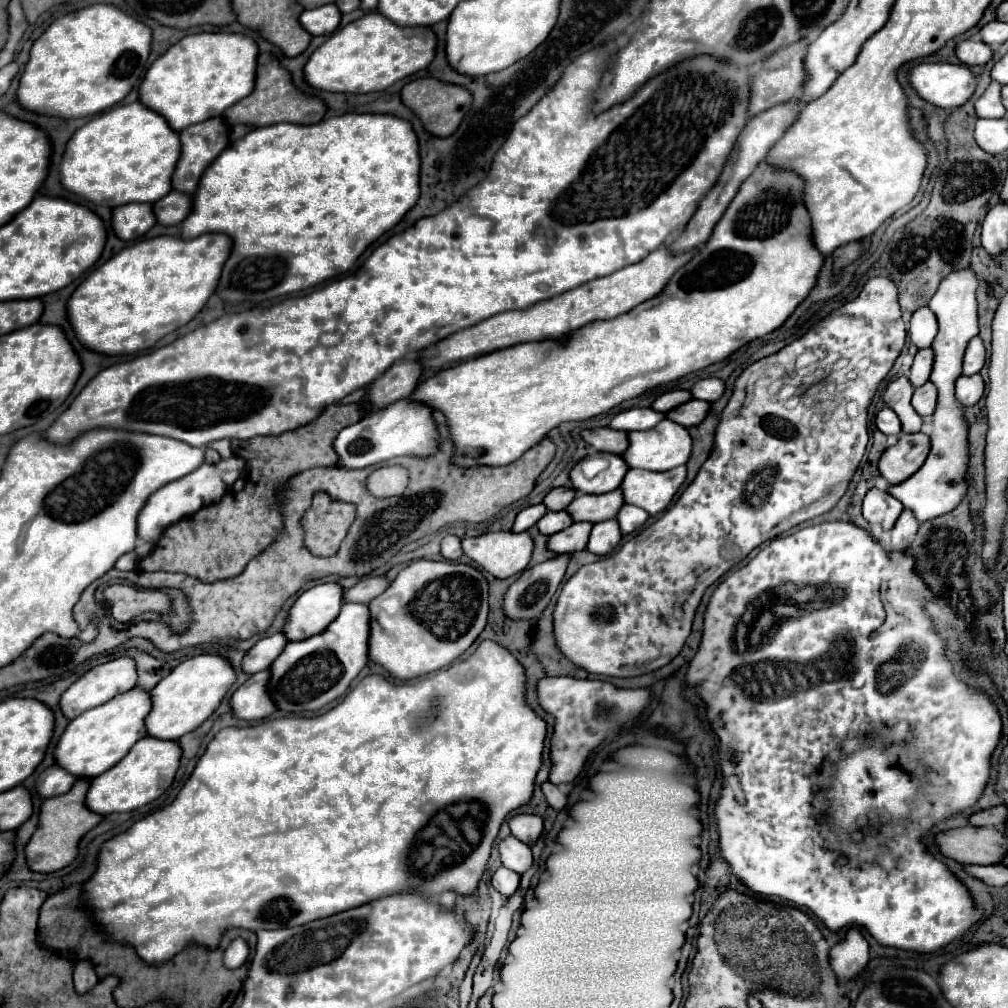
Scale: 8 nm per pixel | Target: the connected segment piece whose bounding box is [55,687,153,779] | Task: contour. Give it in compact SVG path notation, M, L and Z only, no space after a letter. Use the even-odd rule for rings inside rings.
M135 687L133 691L125 691L105 705L99 705L91 711L81 713L77 719L73 719L65 733L61 735L57 749L55 749L55 759L57 765L65 767L69 773L77 777L87 777L93 779L111 767L115 767L127 753L129 749L143 737L147 737L145 729L145 717L149 715L153 707L151 693L147 689Z

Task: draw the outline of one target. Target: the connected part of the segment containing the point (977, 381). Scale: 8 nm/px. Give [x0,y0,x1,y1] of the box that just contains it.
[955,373,985,407]

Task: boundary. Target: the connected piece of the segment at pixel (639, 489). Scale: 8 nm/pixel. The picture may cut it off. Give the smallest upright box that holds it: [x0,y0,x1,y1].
[621,465,687,515]

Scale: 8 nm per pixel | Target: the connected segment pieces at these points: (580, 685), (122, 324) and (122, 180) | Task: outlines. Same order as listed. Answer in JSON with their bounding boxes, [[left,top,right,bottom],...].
[[537,677,653,785],[67,233,231,355],[61,101,181,205]]

